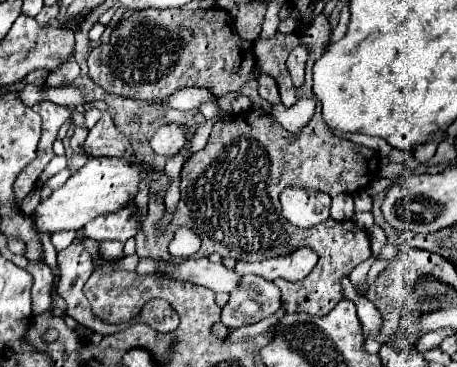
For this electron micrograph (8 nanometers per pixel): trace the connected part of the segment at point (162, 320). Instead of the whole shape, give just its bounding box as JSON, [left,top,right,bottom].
[136,299,178,333]

